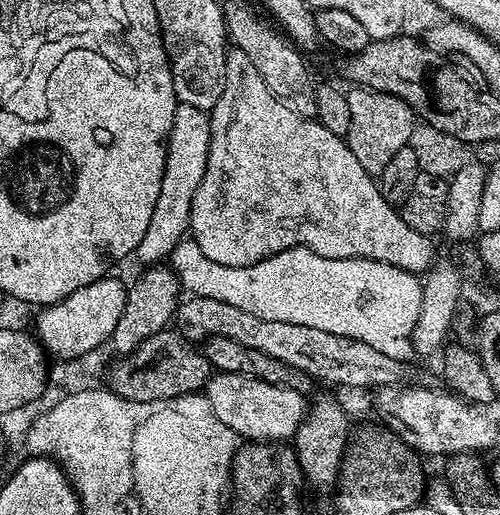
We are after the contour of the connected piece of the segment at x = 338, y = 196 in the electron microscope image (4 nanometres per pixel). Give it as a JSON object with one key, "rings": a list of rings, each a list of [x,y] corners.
{"rings":[[[235,48],[229,49],[228,59],[226,60],[226,72],[224,73],[224,89],[233,92],[238,99],[224,95],[219,98],[218,104],[210,111],[212,118],[210,150],[207,153],[206,172],[202,176],[202,183],[198,184],[198,191],[194,192],[194,200],[191,202],[190,227],[191,241],[202,248],[202,256],[214,260],[214,264],[226,264],[227,266],[249,266],[255,262],[261,262],[263,258],[268,258],[271,254],[277,254],[291,247],[306,246],[314,249],[318,256],[327,258],[337,258],[346,260],[347,258],[365,258],[366,260],[378,260],[382,264],[390,264],[394,268],[402,268],[410,273],[420,276],[432,266],[434,256],[432,256],[432,238],[426,234],[418,233],[406,220],[402,220],[399,209],[391,206],[382,196],[377,179],[371,174],[367,174],[358,164],[354,157],[354,152],[350,152],[347,141],[340,138],[332,130],[327,130],[324,126],[319,126],[318,121],[311,118],[303,118],[290,112],[276,96],[270,92],[264,80],[258,74],[254,65],[250,64],[249,57],[246,53]]]}

